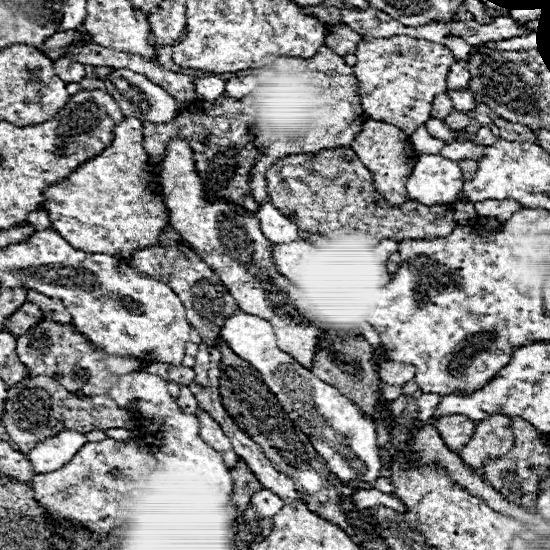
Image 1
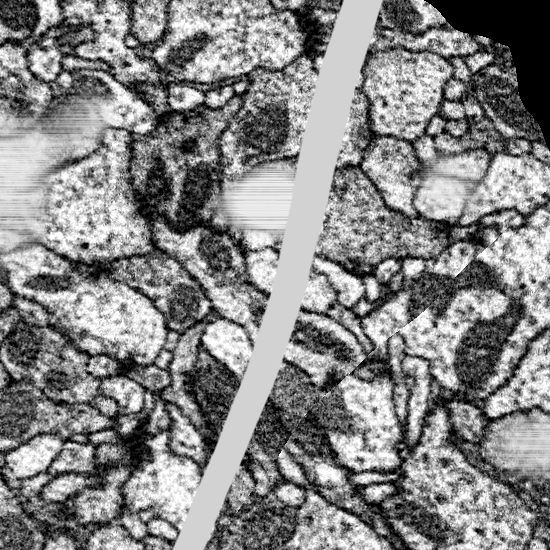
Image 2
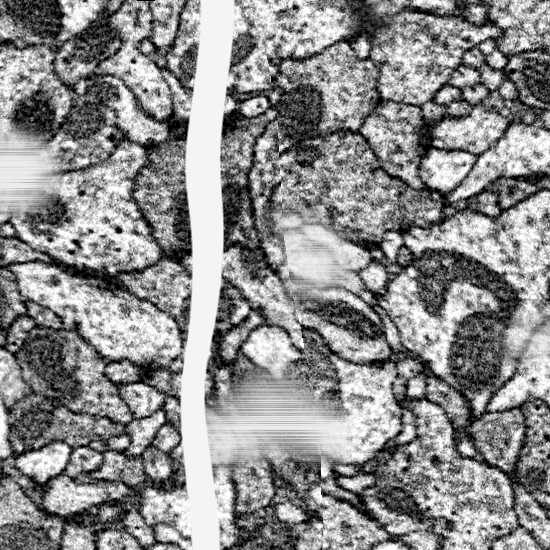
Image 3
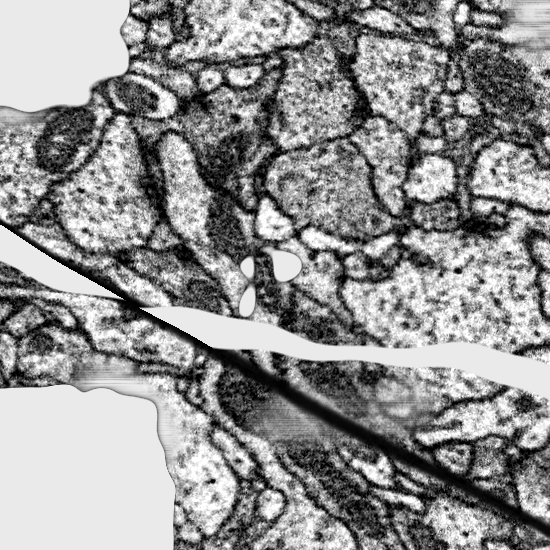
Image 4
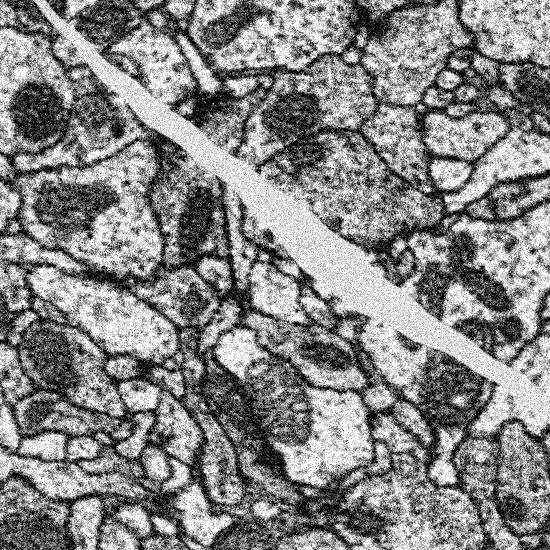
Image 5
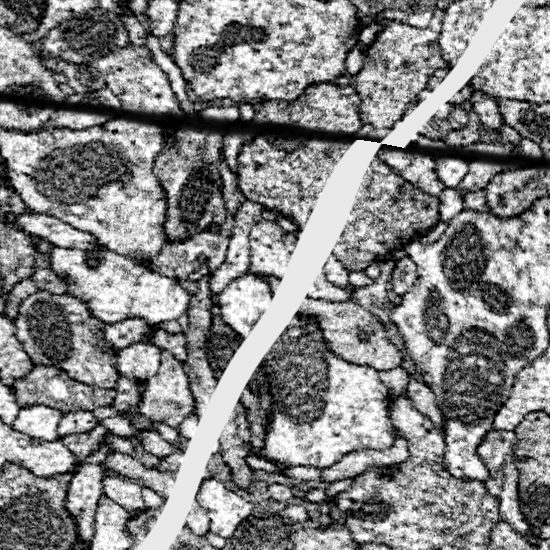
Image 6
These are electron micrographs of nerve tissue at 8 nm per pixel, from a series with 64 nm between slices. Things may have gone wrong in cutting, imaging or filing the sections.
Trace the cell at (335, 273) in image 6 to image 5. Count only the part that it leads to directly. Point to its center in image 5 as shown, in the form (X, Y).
(316, 308)

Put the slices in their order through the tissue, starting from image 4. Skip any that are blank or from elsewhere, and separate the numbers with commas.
4, 1, 2, 3, 5, 6

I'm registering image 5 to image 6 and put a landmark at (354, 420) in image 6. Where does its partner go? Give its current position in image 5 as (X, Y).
(338, 437)

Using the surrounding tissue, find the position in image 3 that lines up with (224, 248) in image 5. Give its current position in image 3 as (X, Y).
(250, 248)

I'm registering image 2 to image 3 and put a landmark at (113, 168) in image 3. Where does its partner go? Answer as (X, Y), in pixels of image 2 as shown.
(109, 159)

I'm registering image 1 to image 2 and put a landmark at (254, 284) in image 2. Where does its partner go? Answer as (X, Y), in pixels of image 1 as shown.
(278, 279)

